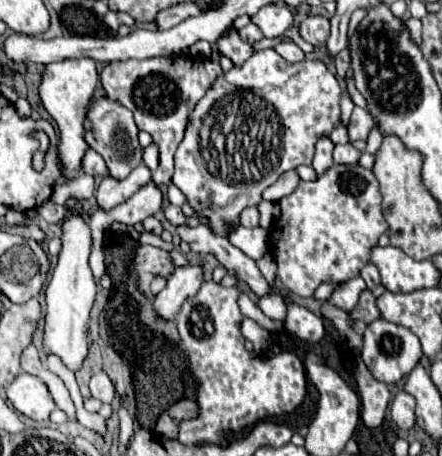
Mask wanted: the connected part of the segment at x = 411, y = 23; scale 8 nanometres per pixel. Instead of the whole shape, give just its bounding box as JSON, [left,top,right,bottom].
[406,17,422,45]

